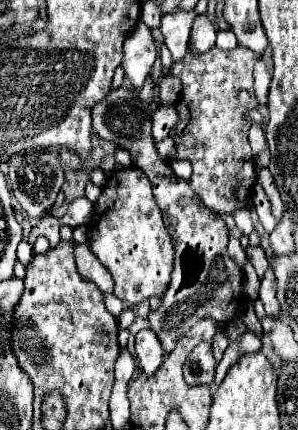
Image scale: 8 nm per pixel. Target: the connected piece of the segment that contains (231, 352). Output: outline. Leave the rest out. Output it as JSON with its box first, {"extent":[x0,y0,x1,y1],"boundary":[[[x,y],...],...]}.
{"extent":[210,331,262,391],"boundary":[[[252,331],[244,333],[236,343],[232,343],[232,345],[226,349],[224,359],[220,361],[220,365],[218,365],[218,369],[216,369],[216,379],[212,381],[210,389],[216,391],[216,389],[220,387],[220,383],[224,381],[230,365],[234,365],[240,355],[244,355],[244,353],[256,353],[256,351],[260,351],[260,347],[262,347],[262,341],[260,341]]]}

